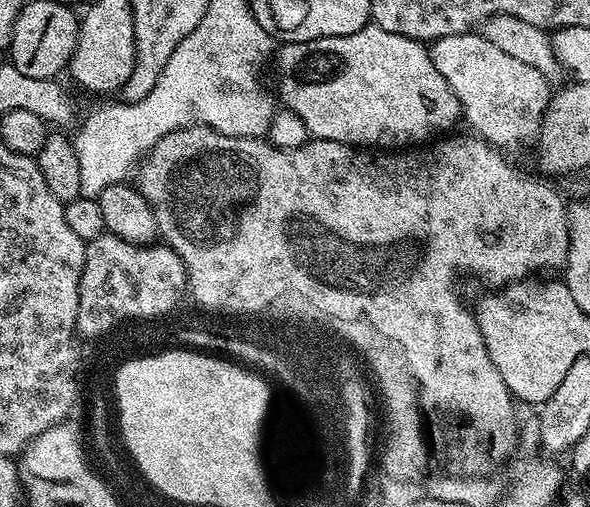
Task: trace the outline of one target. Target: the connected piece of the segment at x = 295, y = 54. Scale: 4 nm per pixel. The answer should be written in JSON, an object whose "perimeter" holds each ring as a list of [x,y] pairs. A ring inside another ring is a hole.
{"perimeter":[[[373,22],[356,30],[356,34],[283,43],[273,60],[277,99],[304,118],[304,126],[308,126],[315,140],[331,140],[367,150],[402,150],[449,133],[462,116],[460,102],[452,94],[452,86],[444,82],[444,74],[436,70],[429,47],[421,40],[388,34],[388,30]]]}

